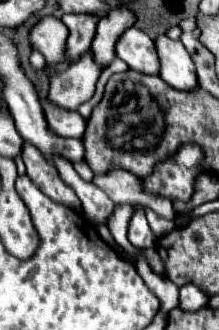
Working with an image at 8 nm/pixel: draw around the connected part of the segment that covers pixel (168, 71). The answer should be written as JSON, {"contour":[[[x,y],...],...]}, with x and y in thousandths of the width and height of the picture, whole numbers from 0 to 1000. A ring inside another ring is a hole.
{"contour":[[[726,109],[708,121],[726,194],[735,194],[735,236],[808,267],[808,273],[881,273],[900,267],[900,224],[872,170],[845,158],[817,121],[781,121],[763,109]]]}

